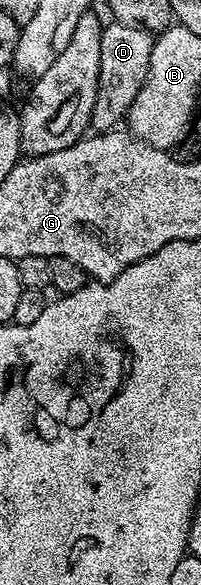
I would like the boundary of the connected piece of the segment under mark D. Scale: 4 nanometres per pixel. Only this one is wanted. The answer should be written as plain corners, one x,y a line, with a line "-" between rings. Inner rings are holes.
110,21
103,26
100,37
98,96
90,118
91,128
97,129
99,132
108,131
125,120
132,101
136,101
136,93
140,93
140,89
148,77
154,41
155,36
141,25
134,26

